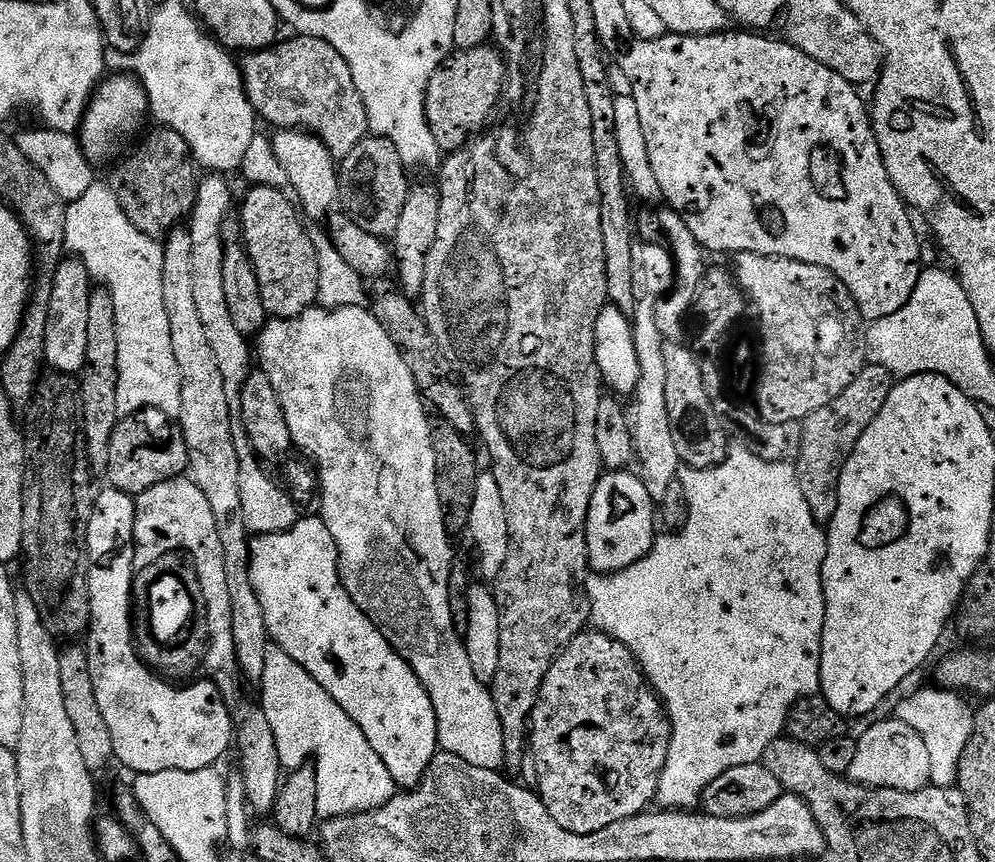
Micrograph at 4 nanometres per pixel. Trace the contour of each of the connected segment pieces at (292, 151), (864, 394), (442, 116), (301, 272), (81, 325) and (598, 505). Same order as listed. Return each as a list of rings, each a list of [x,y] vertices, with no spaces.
[[[286,128],[277,131],[275,135],[271,137],[274,154],[289,176],[290,189],[293,193],[296,192],[295,199],[303,215],[309,221],[323,221],[328,213],[337,207],[340,198],[337,157],[332,156],[327,146],[307,130]]]
[[[868,364],[847,390],[830,402],[830,406],[810,414],[802,421],[802,450],[794,463],[806,506],[810,506],[810,514],[814,514],[821,526],[832,523],[834,510],[838,510],[838,486],[842,470],[852,457],[854,446],[858,446],[858,438],[862,438],[870,422],[882,414],[882,406],[886,406],[886,398],[890,398],[893,383],[894,378],[885,368]]]
[[[492,46],[471,48],[465,52],[453,51],[452,55],[440,65],[440,69],[430,78],[426,114],[428,115],[428,125],[434,134],[434,142],[438,142],[441,153],[457,152],[469,140],[481,135],[489,127],[490,121],[493,119],[493,117],[491,118],[492,111],[498,108],[504,94],[505,75],[504,57]]]
[[[264,185],[247,190],[244,201],[238,204],[238,223],[244,249],[258,274],[262,306],[266,306],[269,317],[293,320],[317,303],[318,254],[314,243],[307,237],[305,221],[297,205],[290,198],[288,201],[289,195],[285,191]]]
[[[65,258],[60,261],[56,277],[52,280],[50,318],[46,322],[44,358],[47,367],[52,372],[83,373],[86,362],[86,333],[89,324],[90,298],[93,291],[94,281],[79,258]]]
[[[632,470],[605,471],[590,498],[586,522],[588,563],[591,571],[596,574],[611,574],[634,566],[652,549],[657,535],[658,508],[639,475]]]

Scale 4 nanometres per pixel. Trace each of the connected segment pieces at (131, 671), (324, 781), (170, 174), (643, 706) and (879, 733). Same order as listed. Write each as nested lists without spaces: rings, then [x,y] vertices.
[[[111,486],[105,487],[105,489],[105,492],[102,490],[96,492],[96,507],[90,518],[90,530],[88,531],[88,589],[90,590],[92,622],[88,625],[86,633],[86,647],[90,658],[90,678],[94,678],[94,694],[98,694],[98,706],[106,718],[106,727],[110,730],[110,738],[114,738],[116,760],[119,763],[124,763],[132,771],[132,774],[158,774],[162,770],[182,770],[187,773],[190,770],[202,770],[219,765],[219,760],[233,747],[234,729],[228,703],[224,701],[224,696],[216,689],[216,685],[211,682],[196,682],[191,686],[173,686],[167,679],[161,678],[155,671],[150,670],[149,665],[138,655],[138,648],[134,643],[134,601],[132,599],[132,577],[134,575],[134,554],[136,553],[136,544],[134,543],[136,502],[133,497],[126,495],[122,490]]]
[[[269,643],[266,650],[266,672],[262,674],[258,691],[259,707],[266,714],[266,722],[270,722],[270,730],[274,730],[274,742],[278,742],[281,769],[301,768],[316,755],[314,767],[320,818],[373,812],[397,795],[390,770],[386,770],[382,758],[374,754],[374,746],[366,742],[366,734],[358,730],[350,714],[346,714],[346,710],[342,710],[342,706],[338,706],[338,702],[334,702],[334,698],[330,698],[330,694],[290,658],[290,654],[286,654],[286,650],[274,643]]]
[[[157,127],[140,145],[136,152],[121,159],[112,172],[112,193],[118,198],[118,206],[142,230],[142,234],[157,238],[167,237],[177,226],[183,225],[192,215],[196,201],[198,165],[193,159],[190,146],[177,130]]]
[[[585,630],[579,632],[563,652],[552,661],[550,670],[542,682],[540,701],[534,706],[530,721],[530,750],[538,762],[538,782],[540,787],[538,795],[543,800],[546,810],[550,810],[550,818],[562,826],[562,830],[570,830],[574,834],[594,834],[598,830],[606,830],[606,826],[614,826],[614,822],[622,822],[626,818],[639,816],[649,807],[648,803],[656,800],[656,791],[662,770],[666,766],[666,758],[672,741],[672,724],[668,721],[668,714],[664,701],[652,691],[651,684],[644,676],[640,664],[630,654],[622,642],[618,642],[613,636],[607,636],[604,632]]]
[[[889,718],[872,724],[864,733],[859,733],[856,745],[858,754],[854,754],[854,766],[850,766],[847,775],[857,784],[867,784],[870,788],[893,788],[903,792],[917,792],[930,784],[930,753],[926,751],[926,742],[906,722]]]

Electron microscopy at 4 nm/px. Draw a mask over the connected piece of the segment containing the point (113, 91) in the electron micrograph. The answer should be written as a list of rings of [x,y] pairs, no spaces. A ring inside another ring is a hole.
[[[116,74],[112,79],[105,79],[92,97],[78,129],[78,139],[87,160],[99,164],[114,157],[117,159],[122,144],[139,130],[148,113],[148,95],[138,79],[128,74]]]

